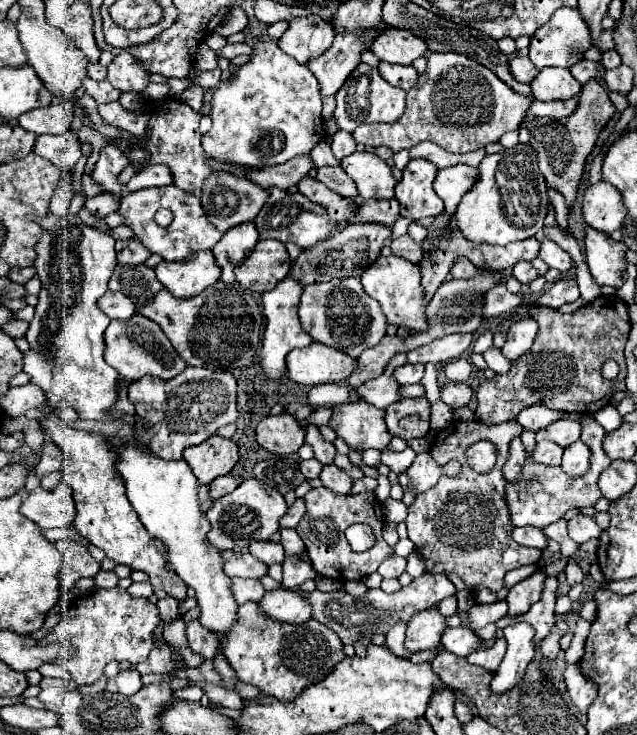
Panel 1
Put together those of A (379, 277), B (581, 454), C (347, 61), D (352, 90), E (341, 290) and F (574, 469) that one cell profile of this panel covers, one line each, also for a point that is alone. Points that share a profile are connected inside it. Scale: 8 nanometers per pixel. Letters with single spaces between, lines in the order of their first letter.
A
B F
C
D
E

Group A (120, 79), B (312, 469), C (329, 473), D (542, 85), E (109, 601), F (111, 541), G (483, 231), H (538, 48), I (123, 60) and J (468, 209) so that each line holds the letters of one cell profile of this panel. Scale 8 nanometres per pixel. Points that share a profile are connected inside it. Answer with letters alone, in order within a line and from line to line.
A I
B
C
D
E
F
G J
H

